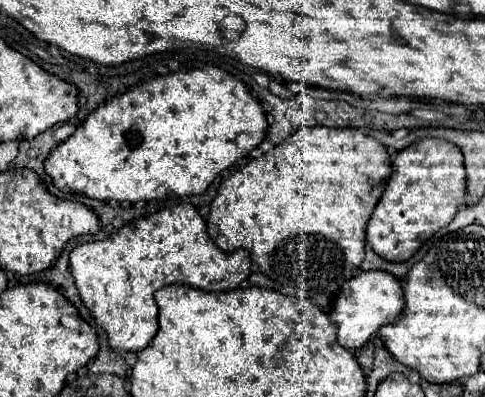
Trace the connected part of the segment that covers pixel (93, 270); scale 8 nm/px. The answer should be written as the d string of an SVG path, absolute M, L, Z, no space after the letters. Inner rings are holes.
M180 203L138 221L130 221L110 239L82 243L70 253L70 269L80 299L92 319L106 331L110 347L114 347L114 351L118 353L140 351L152 341L158 331L158 307L154 301L154 293L164 285L188 285L208 293L230 291L238 289L248 279L250 267L252 261L246 249L224 253L214 245L214 241L206 233L206 221L200 217L192 203Z

